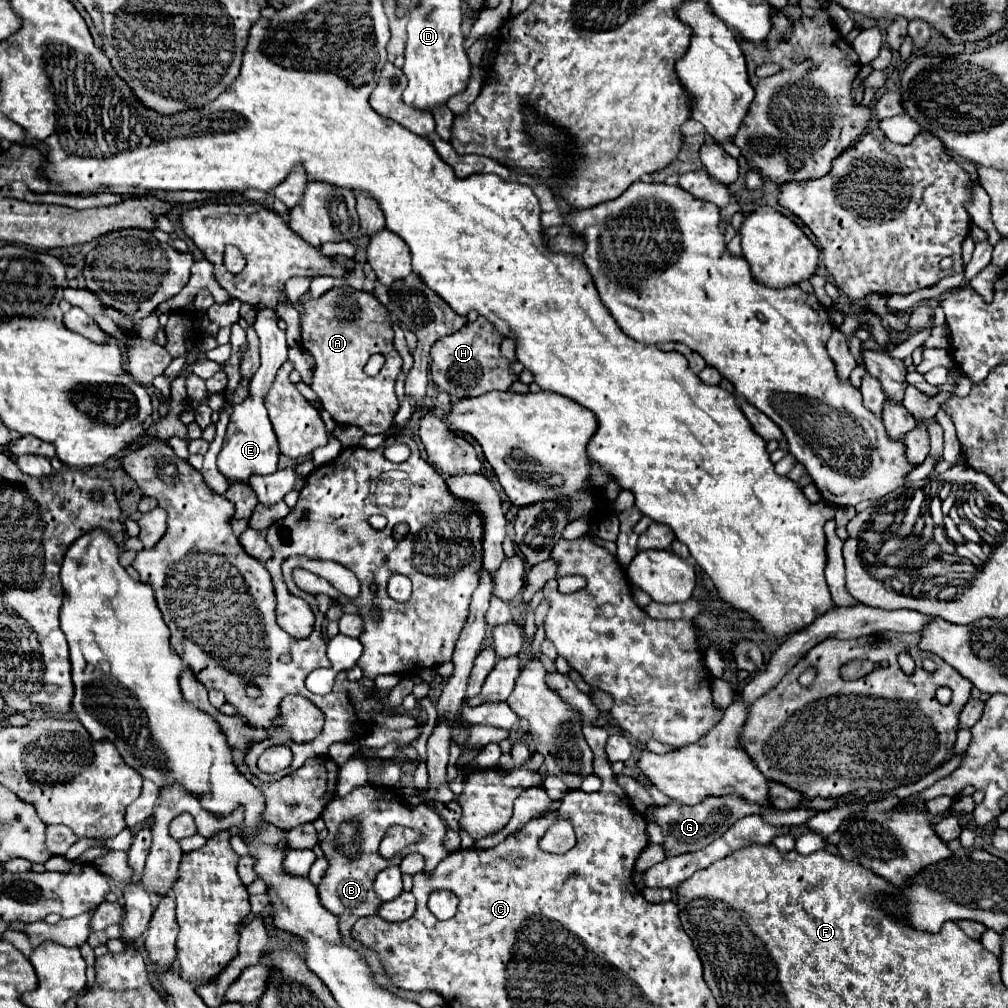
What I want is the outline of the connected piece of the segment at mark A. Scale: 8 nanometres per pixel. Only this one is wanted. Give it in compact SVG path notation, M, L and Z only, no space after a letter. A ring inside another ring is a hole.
M340 287L326 291L318 299L306 293L304 301L298 301L304 309L300 315L300 343L316 361L310 387L322 401L322 407L338 425L356 425L368 435L376 435L384 433L392 425L392 419L398 411L394 383L402 369L402 357L392 347L394 321L388 309L372 293L360 297L368 299L368 307L358 303L358 295L354 295L354 291ZM372 353L382 353L386 357L386 363L376 377L364 373L364 365Z

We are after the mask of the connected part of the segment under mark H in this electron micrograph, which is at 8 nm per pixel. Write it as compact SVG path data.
M478 317L474 323L466 323L462 329L438 339L430 349L430 373L432 381L454 399L460 397L478 397L488 391L506 391L510 389L516 375L508 371L510 361L500 355L502 335L488 323L484 317Z

